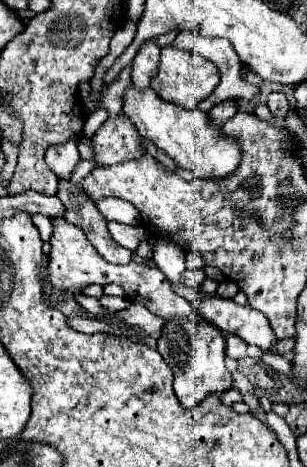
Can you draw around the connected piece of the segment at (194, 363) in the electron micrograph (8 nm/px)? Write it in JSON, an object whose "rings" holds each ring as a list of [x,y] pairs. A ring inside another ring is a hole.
{"rings":[[[195,312],[195,318],[197,320],[181,320],[179,324],[167,322],[163,326],[163,332],[161,332],[161,338],[159,338],[159,344],[157,344],[157,350],[163,358],[163,362],[173,370],[173,390],[175,390],[179,404],[185,410],[193,410],[207,396],[223,394],[233,386],[231,374],[229,374],[229,370],[225,368],[225,362],[223,362],[223,358],[225,358],[225,336],[223,336],[223,332],[219,332],[217,328],[211,328],[211,324],[207,324],[203,318],[199,318],[199,312]]]}

